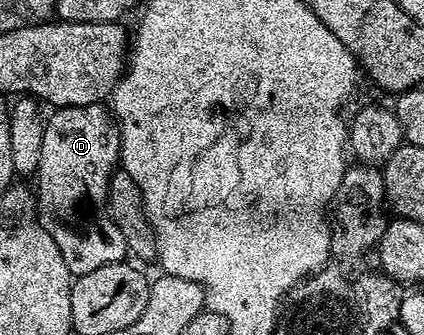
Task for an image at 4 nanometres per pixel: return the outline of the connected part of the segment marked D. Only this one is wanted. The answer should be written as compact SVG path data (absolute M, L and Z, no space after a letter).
M104 103L56 109L53 114L44 123L42 159L34 174L36 214L77 278L129 256L126 239L108 213L108 181L120 160L120 127Z

